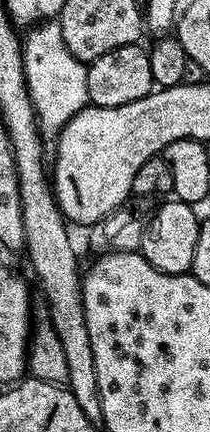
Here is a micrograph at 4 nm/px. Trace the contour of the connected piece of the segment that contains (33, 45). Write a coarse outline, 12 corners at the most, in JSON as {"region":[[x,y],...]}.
{"region":[[56,19],[25,34],[38,132],[56,139],[90,104],[87,62]]}

